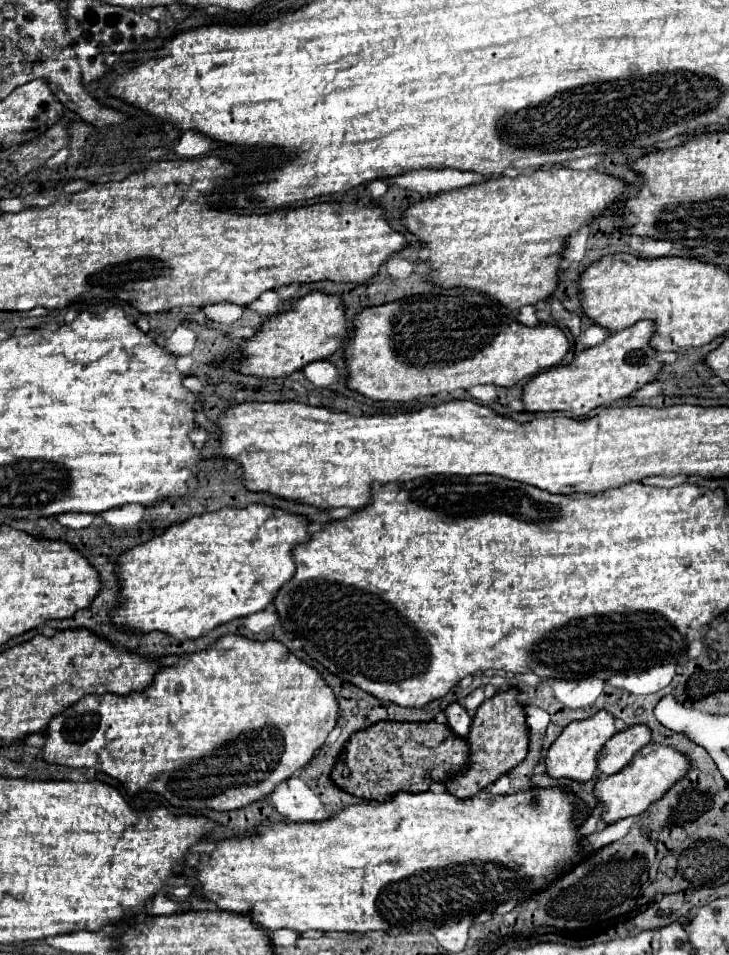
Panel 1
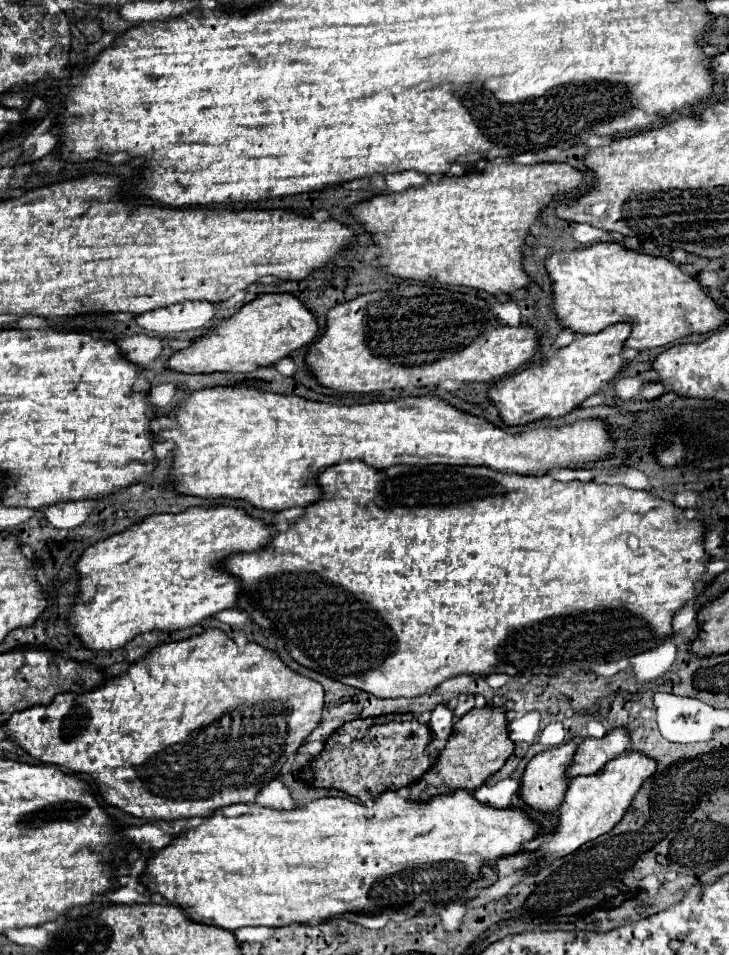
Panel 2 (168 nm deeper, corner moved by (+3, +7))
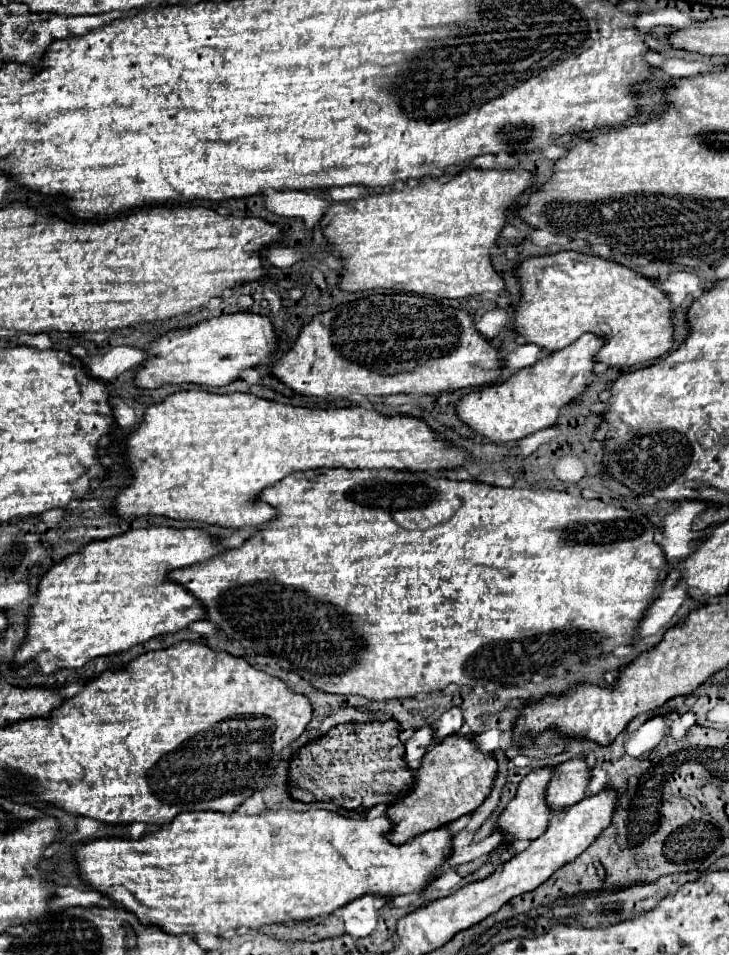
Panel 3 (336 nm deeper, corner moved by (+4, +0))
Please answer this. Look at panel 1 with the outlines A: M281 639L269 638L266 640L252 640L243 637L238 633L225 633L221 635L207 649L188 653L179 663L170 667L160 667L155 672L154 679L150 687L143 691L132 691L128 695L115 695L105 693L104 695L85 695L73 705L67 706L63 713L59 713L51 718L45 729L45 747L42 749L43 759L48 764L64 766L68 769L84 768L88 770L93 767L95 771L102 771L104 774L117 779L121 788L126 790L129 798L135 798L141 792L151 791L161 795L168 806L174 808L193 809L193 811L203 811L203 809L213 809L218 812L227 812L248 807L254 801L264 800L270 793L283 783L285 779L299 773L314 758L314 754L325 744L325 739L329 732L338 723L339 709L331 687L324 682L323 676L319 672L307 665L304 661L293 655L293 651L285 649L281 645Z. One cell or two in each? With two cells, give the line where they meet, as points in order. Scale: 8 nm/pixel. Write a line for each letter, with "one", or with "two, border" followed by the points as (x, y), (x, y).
A: one

